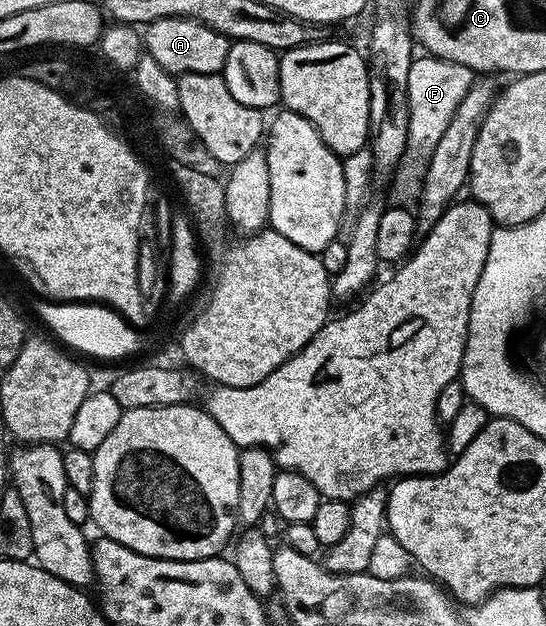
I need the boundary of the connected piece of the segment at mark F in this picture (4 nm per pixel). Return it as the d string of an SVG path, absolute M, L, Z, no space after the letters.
M416 57L409 68L407 85L407 99L411 109L410 137L414 141L416 138L419 142L427 142L426 144L441 140L441 132L449 128L449 120L453 120L453 112L457 112L457 104L465 100L465 92L469 92L476 77L476 71L465 68L465 64L457 64L444 58Z

